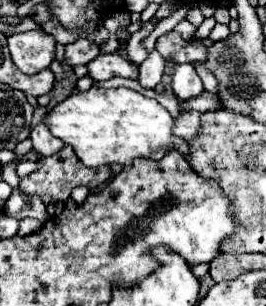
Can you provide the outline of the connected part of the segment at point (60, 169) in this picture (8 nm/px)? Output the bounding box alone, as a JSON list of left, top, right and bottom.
[19,146,111,204]

